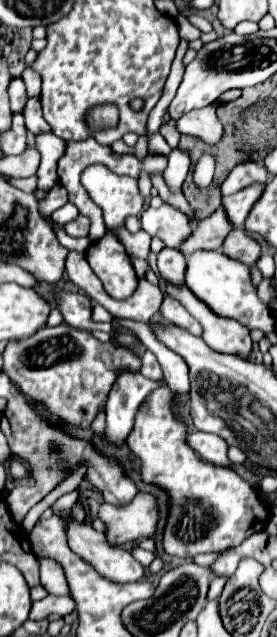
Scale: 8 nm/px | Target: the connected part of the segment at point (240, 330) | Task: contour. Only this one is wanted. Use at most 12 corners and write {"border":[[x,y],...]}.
{"border":[[165,284],[197,316],[203,340],[213,350],[249,356],[249,330],[237,320],[215,316],[187,286]]}

